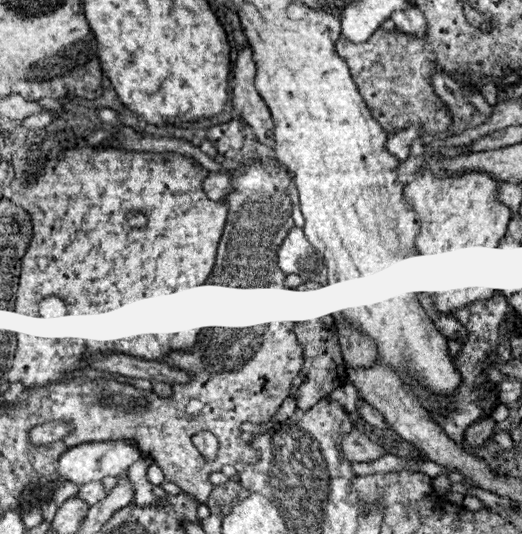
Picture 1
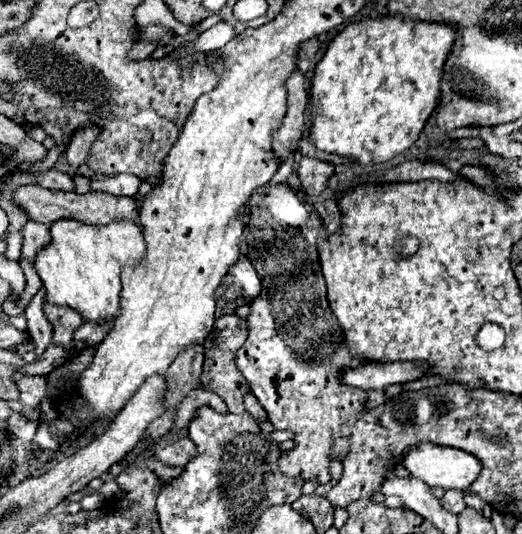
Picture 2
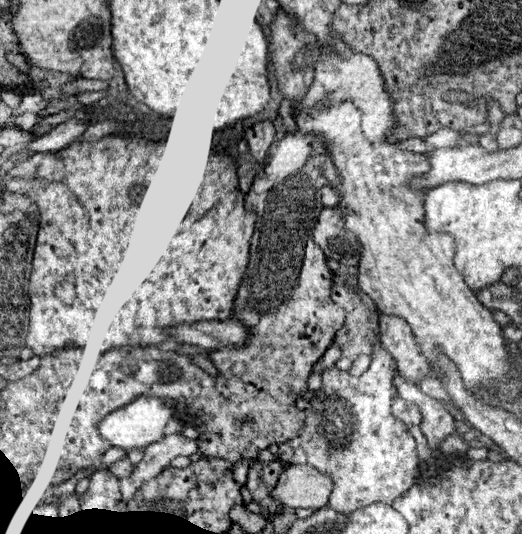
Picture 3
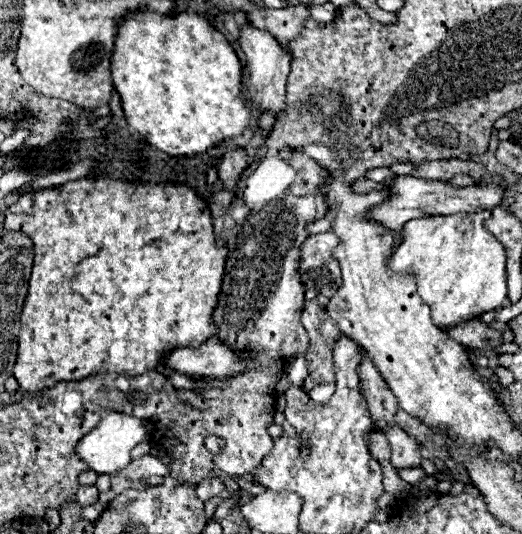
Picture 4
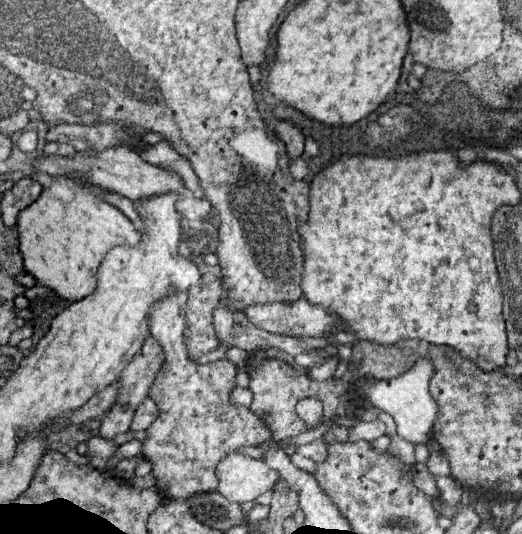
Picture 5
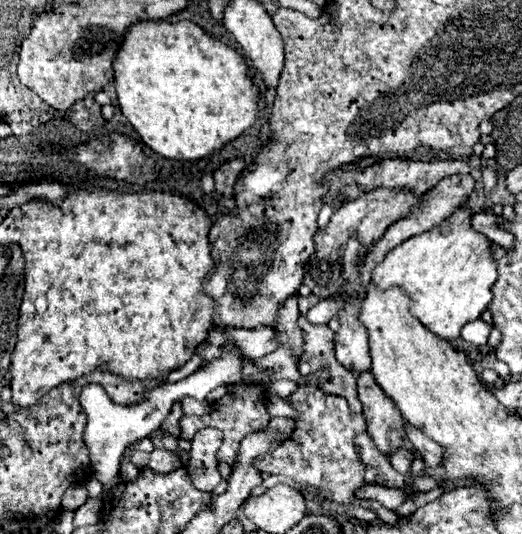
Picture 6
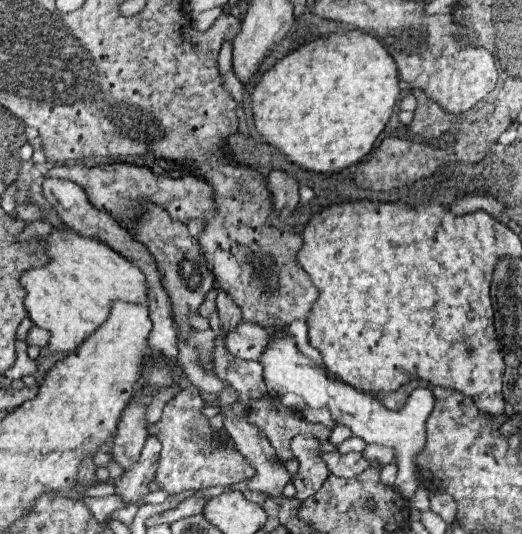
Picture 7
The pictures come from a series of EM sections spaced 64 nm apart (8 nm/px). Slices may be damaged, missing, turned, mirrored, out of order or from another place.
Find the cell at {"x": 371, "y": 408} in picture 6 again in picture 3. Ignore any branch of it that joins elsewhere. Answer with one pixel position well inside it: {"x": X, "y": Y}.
{"x": 395, "y": 335}

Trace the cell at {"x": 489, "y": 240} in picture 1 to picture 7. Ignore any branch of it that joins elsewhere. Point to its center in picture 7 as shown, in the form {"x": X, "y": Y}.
{"x": 69, "y": 297}

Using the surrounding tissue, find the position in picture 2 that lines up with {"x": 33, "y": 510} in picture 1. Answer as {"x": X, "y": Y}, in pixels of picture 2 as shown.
{"x": 511, "y": 514}

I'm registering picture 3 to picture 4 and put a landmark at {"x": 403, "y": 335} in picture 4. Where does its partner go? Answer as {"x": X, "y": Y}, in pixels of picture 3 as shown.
{"x": 437, "y": 307}

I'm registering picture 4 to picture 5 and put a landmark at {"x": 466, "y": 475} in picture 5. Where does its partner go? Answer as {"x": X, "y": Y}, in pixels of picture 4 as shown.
{"x": 57, "y": 510}

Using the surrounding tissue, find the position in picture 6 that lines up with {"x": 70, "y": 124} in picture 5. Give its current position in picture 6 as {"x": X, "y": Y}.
{"x": 447, "y": 156}

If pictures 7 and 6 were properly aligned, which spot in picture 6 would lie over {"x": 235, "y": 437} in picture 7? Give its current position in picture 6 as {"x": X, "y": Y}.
{"x": 279, "y": 432}

